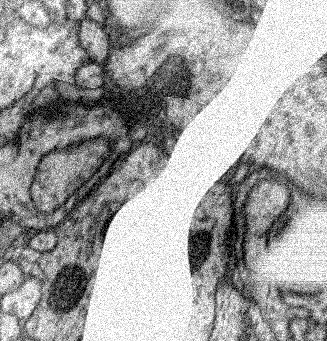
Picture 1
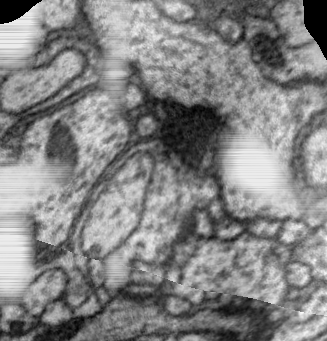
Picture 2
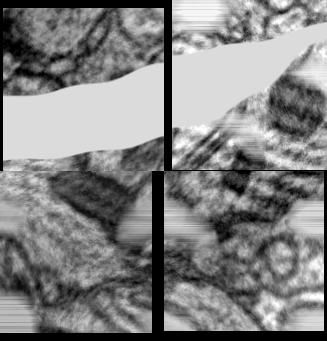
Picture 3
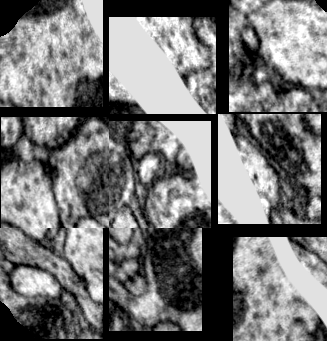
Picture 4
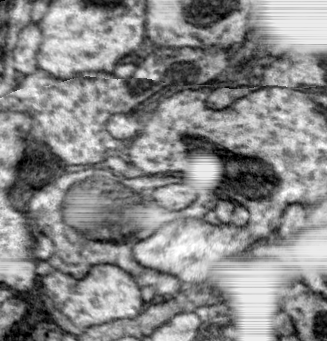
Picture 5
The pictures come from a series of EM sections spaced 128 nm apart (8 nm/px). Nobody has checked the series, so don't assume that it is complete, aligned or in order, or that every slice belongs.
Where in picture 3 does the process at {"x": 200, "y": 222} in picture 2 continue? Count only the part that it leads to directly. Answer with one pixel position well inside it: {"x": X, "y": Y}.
{"x": 56, "y": 69}

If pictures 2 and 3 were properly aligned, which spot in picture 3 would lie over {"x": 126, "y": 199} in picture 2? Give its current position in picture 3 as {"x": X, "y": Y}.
{"x": 188, "y": 132}

